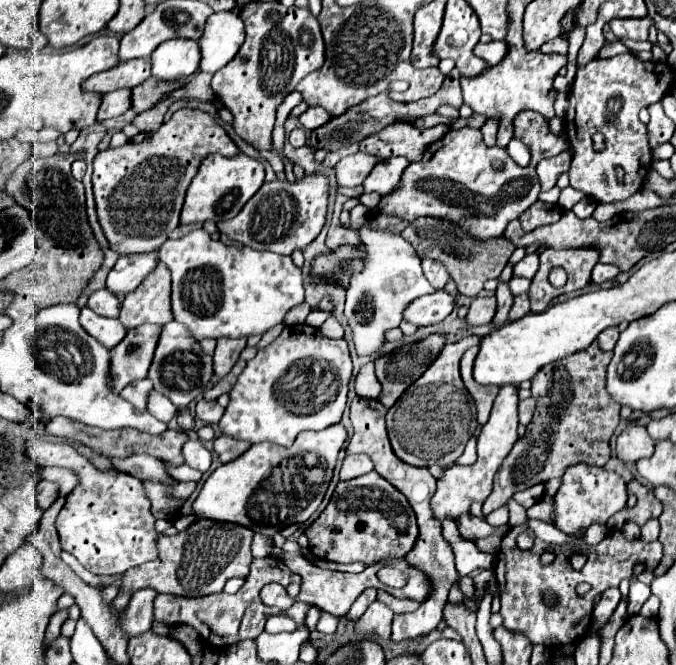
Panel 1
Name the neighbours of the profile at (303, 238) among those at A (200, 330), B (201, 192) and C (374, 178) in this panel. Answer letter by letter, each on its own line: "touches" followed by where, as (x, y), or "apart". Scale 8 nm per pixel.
A: touches (261, 250)
B: touches (243, 205)
C: apart

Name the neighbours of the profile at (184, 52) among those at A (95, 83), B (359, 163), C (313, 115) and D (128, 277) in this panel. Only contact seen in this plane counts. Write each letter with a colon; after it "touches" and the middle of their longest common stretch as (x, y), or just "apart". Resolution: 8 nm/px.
A: touches (150, 66)
B: apart
C: apart
D: apart

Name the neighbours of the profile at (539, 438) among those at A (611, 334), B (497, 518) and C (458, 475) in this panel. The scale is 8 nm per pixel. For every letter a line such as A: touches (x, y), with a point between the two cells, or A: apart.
A: touches (601, 349)
B: touches (496, 508)
C: touches (497, 471)

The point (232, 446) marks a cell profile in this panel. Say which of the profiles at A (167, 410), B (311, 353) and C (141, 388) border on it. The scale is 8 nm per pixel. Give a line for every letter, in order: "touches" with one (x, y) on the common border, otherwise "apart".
A: apart
B: touches (236, 438)
C: apart

